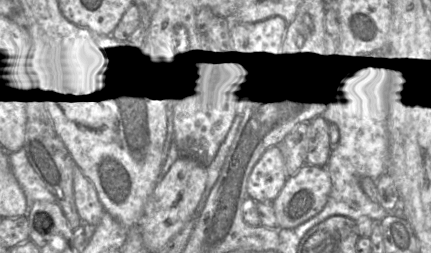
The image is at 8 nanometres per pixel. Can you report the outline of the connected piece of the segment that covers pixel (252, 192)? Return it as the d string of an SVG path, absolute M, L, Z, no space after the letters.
M278 146L268 148L255 164L247 182L247 193L256 202L273 201L284 187L288 174Z

